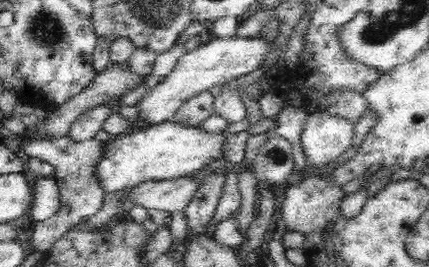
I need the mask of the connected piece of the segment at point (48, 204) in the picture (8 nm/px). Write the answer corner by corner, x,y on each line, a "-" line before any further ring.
53,177
36,178
31,202
32,218
40,222
54,216
60,208
60,193

